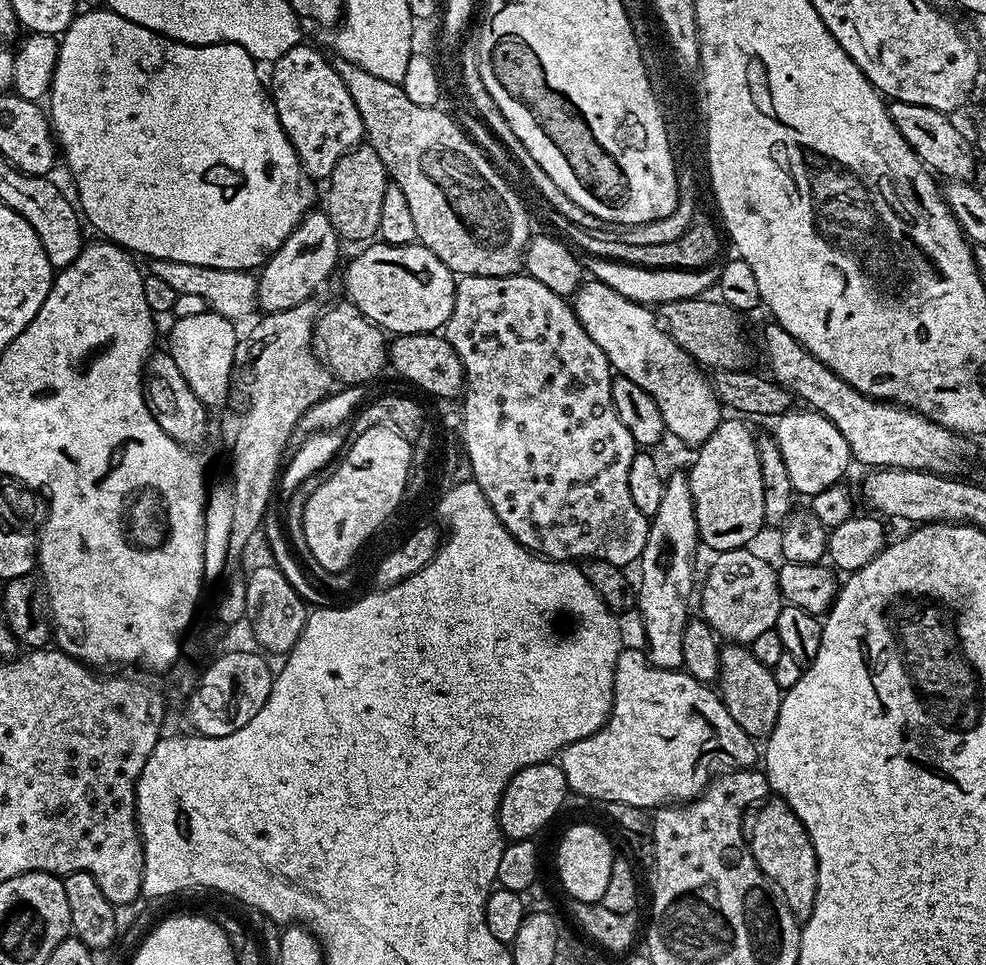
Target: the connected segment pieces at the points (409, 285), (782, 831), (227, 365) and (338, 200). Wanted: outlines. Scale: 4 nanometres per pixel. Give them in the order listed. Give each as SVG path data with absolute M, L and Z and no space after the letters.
M372 242L361 248L344 272L347 299L357 312L396 336L443 329L454 310L457 277L438 254L419 242L406 246Z
M769 799L759 805L758 811L760 813L752 824L752 832L750 828L747 837L754 862L758 862L762 874L766 874L772 887L782 894L796 919L806 921L814 910L814 898L818 894L818 858L810 842L810 834L806 826L802 826L798 814L794 814L794 810L790 810L782 799Z
M211 310L193 314L190 318L173 319L172 333L168 336L167 351L178 362L182 378L206 406L216 404L228 392L228 375L234 372L232 359L238 341L237 325Z
M361 142L342 158L338 158L326 181L328 193L324 196L322 208L328 213L330 226L334 226L341 241L368 242L376 236L382 211L382 194L385 193L389 182L388 171L382 158L378 158L378 150L374 150L366 142Z

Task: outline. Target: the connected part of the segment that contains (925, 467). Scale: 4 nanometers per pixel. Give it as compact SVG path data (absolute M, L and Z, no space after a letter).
M768 322L764 328L764 360L771 379L791 392L797 401L805 400L813 412L821 412L838 430L852 451L858 465L877 468L917 468L919 472L947 473L948 468L964 464L968 456L959 435L950 428L936 424L927 416L895 402L873 400L871 396L854 390L834 370L830 370L814 354L810 354L782 325Z

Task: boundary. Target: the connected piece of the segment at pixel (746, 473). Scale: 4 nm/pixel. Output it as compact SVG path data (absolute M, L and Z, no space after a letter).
M728 418L721 419L720 425L714 430L714 434L710 434L710 438L706 438L704 444L699 445L696 456L696 461L692 464L692 472L687 473L688 485L690 486L690 494L692 495L692 505L694 506L694 514L696 515L696 530L699 539L708 548L713 548L713 553L719 554L726 550L734 550L735 548L747 548L753 542L752 539L759 534L760 531L765 531L766 525L764 523L764 507L762 506L762 466L758 462L758 450L756 449L756 436L751 432L745 421L740 418L732 418L736 420L728 420Z

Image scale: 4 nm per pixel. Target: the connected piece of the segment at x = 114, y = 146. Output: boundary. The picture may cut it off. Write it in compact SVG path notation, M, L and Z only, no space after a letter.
M104 6L93 12L81 11L59 41L60 49L52 71L52 87L46 97L46 108L63 163L64 160L68 163L72 180L76 183L75 199L79 211L87 223L89 220L104 235L101 237L105 241L118 244L137 257L148 256L149 261L190 262L190 266L246 272L259 269L269 255L276 252L282 242L286 242L300 219L313 207L312 199L316 196L317 185L311 176L305 174L286 130L282 130L282 122L272 104L269 89L265 81L264 84L260 81L257 61L252 59L249 52L242 50L242 46L183 44L181 40L161 36L138 22L130 22L130 18Z

